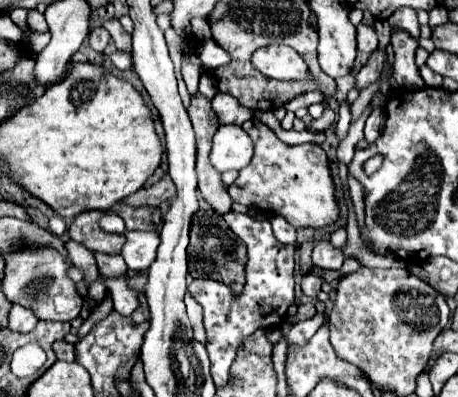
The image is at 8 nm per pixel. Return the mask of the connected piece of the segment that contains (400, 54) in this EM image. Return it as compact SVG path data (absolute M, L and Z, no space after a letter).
M400 29L400 31L392 33L390 45L394 49L394 79L396 79L398 87L402 87L406 91L420 91L422 87L426 87L426 83L420 77L418 67L414 63L418 39L410 37L410 33Z

